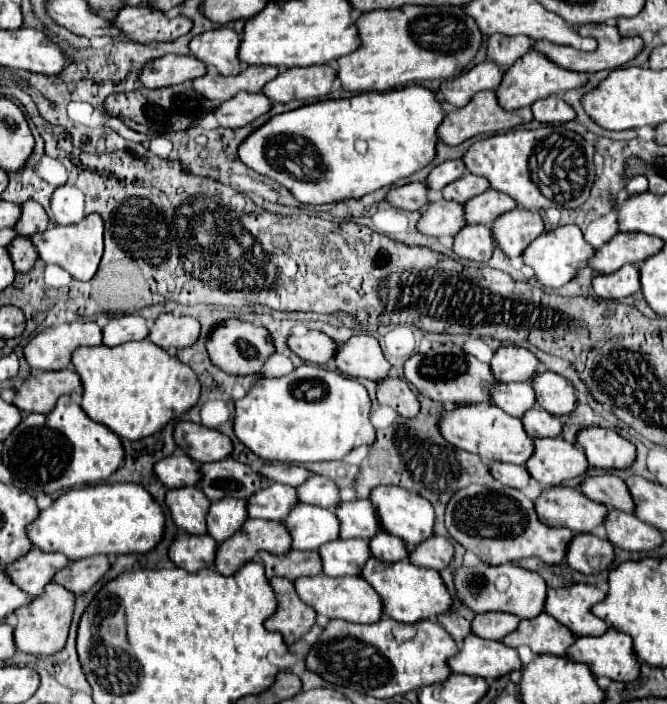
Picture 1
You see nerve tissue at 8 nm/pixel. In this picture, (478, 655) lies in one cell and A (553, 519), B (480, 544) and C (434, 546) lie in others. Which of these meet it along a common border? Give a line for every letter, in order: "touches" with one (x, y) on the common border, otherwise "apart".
A: apart
B: apart
C: apart

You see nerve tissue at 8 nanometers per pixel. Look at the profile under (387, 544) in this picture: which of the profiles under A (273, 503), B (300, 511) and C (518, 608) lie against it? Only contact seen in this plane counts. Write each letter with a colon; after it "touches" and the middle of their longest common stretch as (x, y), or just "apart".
A: apart
B: apart
C: apart

